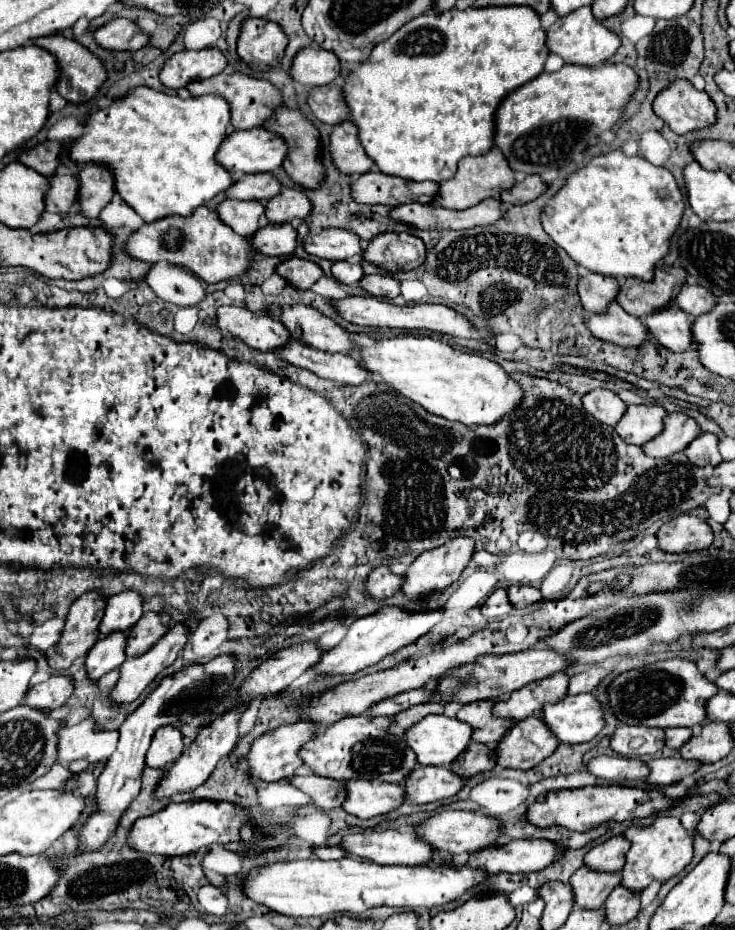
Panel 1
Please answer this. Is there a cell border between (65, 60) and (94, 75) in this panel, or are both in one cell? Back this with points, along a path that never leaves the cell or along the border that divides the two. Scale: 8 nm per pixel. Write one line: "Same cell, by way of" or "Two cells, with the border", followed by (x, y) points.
Same cell, by way of (90, 82)

